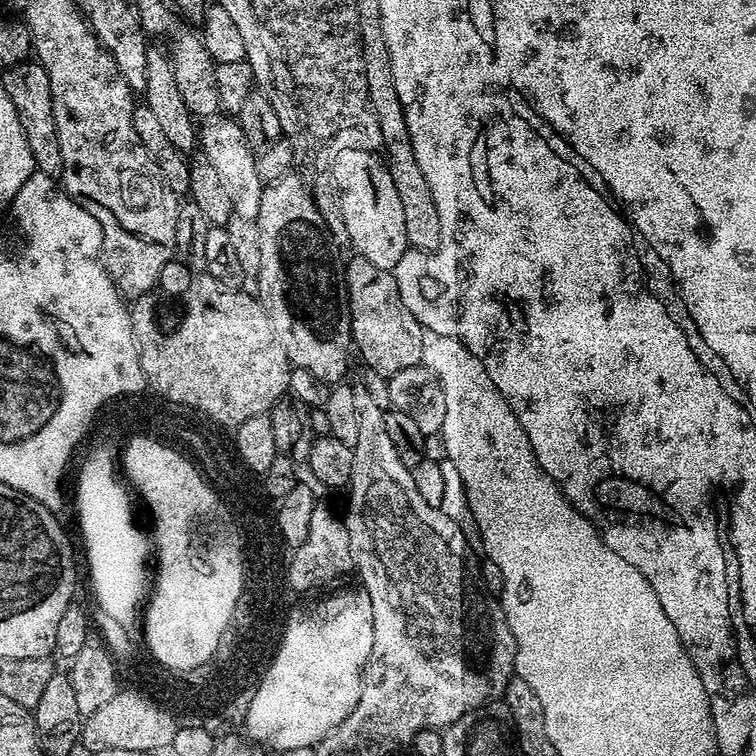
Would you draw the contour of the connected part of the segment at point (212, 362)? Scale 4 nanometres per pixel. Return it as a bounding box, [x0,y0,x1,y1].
[130,262,293,428]

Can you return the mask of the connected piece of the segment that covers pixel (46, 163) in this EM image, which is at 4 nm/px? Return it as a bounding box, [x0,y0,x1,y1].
[2,62,63,178]

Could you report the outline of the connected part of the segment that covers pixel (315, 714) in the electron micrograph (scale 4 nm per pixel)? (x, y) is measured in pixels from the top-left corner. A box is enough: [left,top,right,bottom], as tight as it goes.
[253,587,374,750]

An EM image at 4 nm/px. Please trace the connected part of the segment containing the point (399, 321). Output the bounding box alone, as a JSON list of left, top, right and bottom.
[344,254,425,378]

